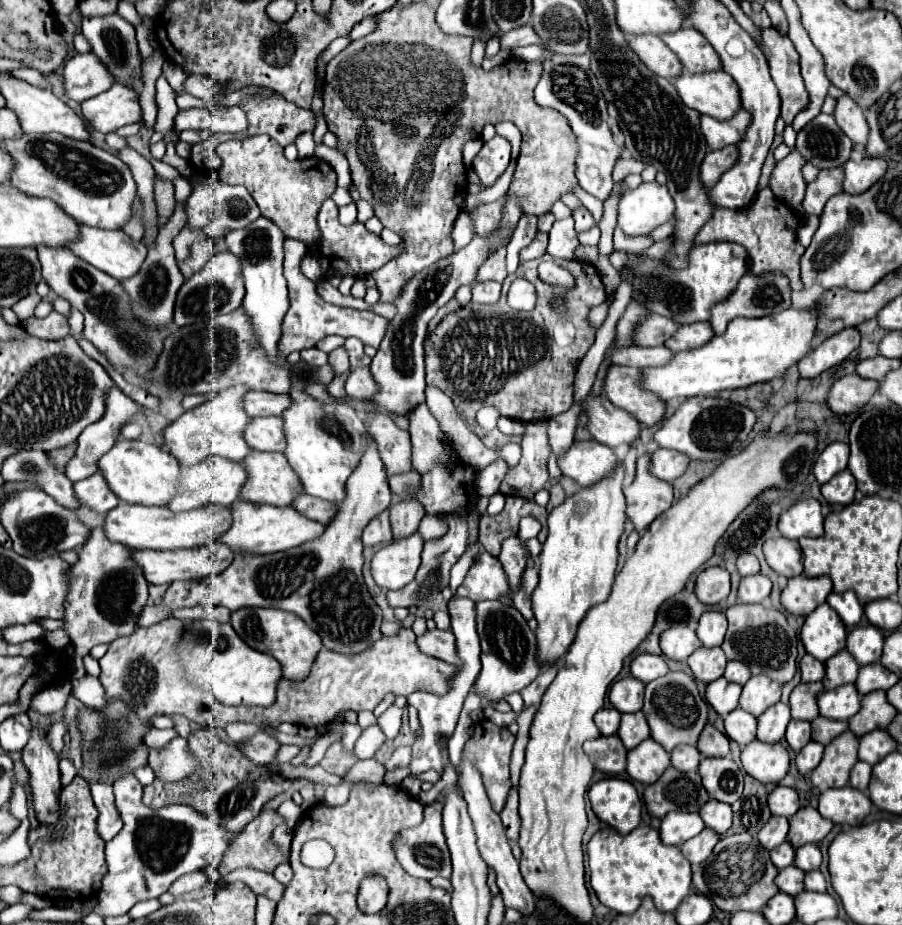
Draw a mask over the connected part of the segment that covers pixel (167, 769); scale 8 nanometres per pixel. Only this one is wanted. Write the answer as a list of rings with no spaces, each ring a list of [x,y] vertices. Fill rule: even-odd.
[[[175,737],[165,748],[151,750],[148,765],[155,772],[157,780],[177,782],[191,776],[199,768],[199,760],[191,754],[187,739]]]

